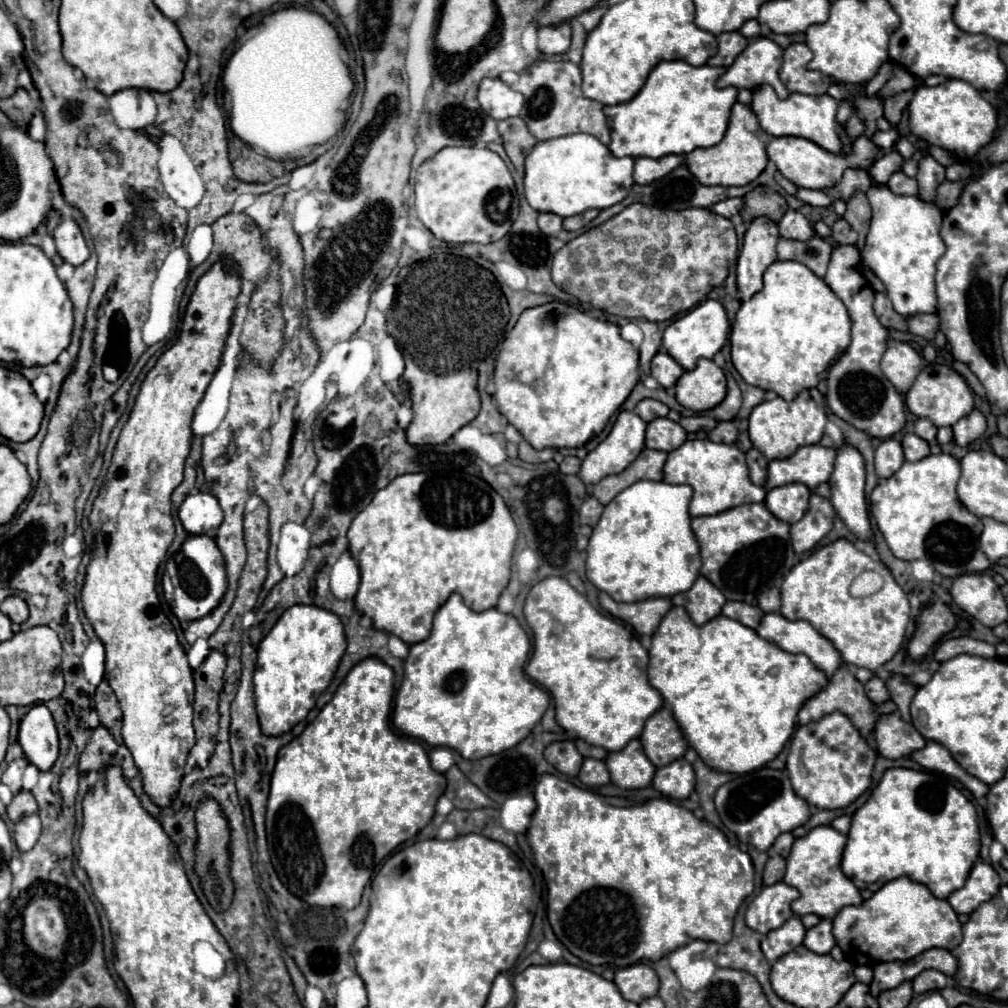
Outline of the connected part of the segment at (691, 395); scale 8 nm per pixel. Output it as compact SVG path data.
M700 360L696 364L694 370L684 372L684 376L678 380L676 384L676 398L678 402L694 412L704 412L704 410L712 410L714 406L718 406L726 396L726 376L724 372L712 362L712 360Z

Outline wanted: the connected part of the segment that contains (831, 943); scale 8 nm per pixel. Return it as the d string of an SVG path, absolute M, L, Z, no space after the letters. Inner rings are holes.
M820 920L818 926L810 928L806 932L804 946L810 948L812 952L828 954L836 946L836 940L834 940L834 934L832 934L832 922L830 920Z

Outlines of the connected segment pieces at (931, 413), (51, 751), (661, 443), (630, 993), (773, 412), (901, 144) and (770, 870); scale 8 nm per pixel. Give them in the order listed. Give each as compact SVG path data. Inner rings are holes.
M928 364L912 384L912 388L906 394L906 406L912 414L918 418L932 420L938 428L940 426L952 426L960 418L968 416L974 408L974 394L966 380L950 366L946 364Z
M36 704L20 722L18 742L34 766L40 770L50 770L58 758L58 734L54 718L44 704Z
M668 418L652 420L646 428L646 448L672 452L686 442L686 430Z
M634 964L628 968L620 968L614 974L614 982L622 996L630 1002L640 1004L644 998L656 996L660 988L660 980L656 972L646 964Z
M802 390L794 400L786 402L784 398L774 398L758 404L750 414L750 440L756 450L760 450L768 460L776 458L788 458L792 456L800 446L806 444L818 444L826 426L826 412L820 408L808 394L808 390Z
M900 136L900 138L898 138L898 142L896 142L896 150L898 150L898 152L904 156L904 160L912 158L912 154L916 152L914 142L912 142L908 136Z
M772 856L764 868L764 884L770 886L780 882L784 878L784 872L786 872L786 860L782 856Z

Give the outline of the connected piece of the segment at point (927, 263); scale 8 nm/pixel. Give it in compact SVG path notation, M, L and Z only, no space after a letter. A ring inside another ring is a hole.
M870 186L866 196L872 206L872 222L864 248L860 250L862 262L882 280L894 310L902 318L934 314L936 262L946 250L940 238L942 210L936 204L926 204L918 196L896 196L886 186Z

